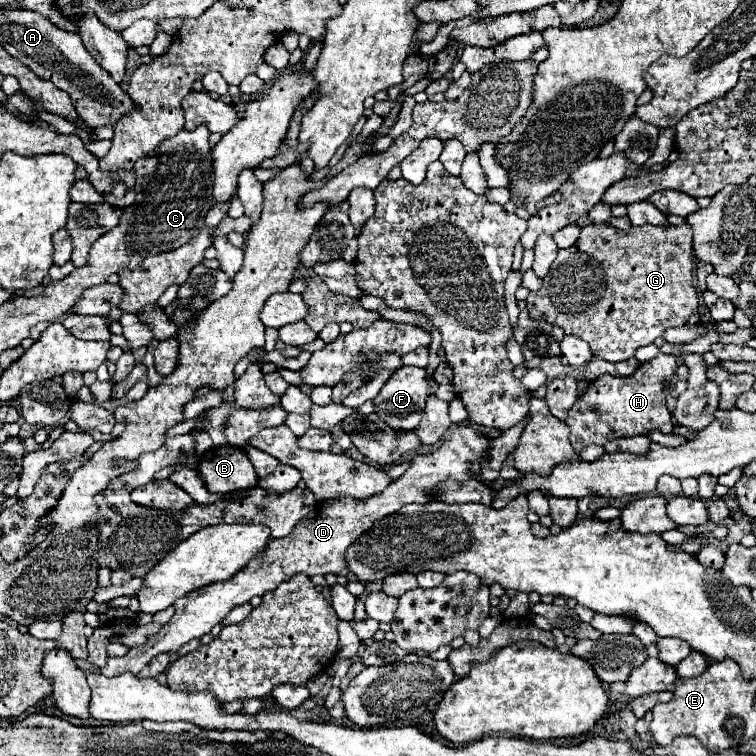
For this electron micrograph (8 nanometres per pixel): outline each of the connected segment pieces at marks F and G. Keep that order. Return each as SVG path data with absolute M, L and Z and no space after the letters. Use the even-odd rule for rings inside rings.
M401 366L375 396L375 414L395 432L413 430L427 402L427 378L423 368Z
M589 224L581 230L579 244L575 248L559 250L551 270L543 278L543 288L531 292L525 300L529 316L533 320L545 320L557 324L565 334L577 336L591 346L593 356L607 362L623 362L635 356L639 346L651 344L667 328L677 328L687 322L691 312L697 312L697 290L693 286L693 250L691 228L681 226L633 226L629 230L617 230L609 224Z

